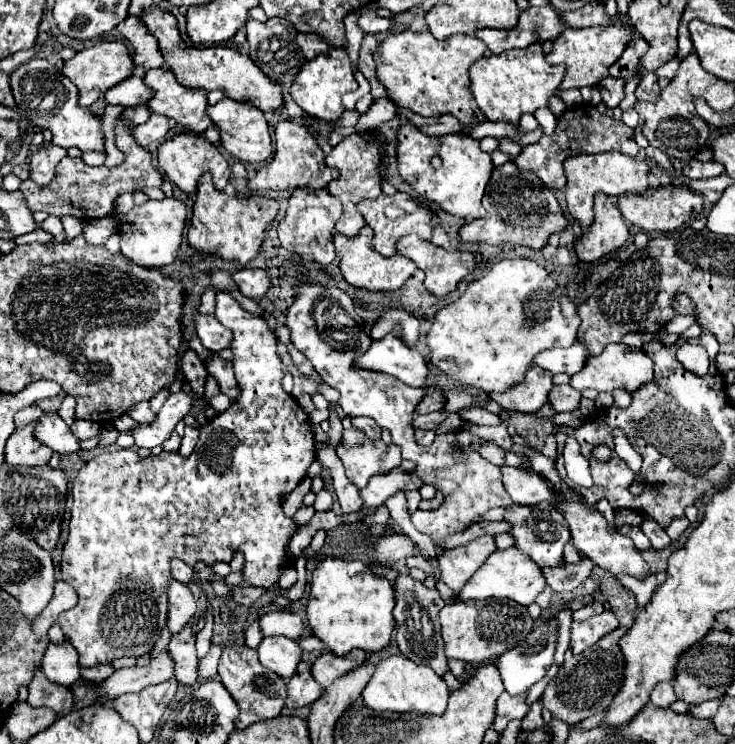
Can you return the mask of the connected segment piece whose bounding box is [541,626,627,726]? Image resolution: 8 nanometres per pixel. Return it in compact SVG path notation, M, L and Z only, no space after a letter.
M619 626L617 630L603 636L597 644L597 650L591 656L585 654L575 656L571 650L565 652L563 666L559 666L557 676L547 684L541 696L543 708L547 708L553 714L553 718L559 718L569 726L575 726L583 718L599 714L609 706L611 698L619 690L619 684L623 682L623 654L617 642L625 632L627 628Z

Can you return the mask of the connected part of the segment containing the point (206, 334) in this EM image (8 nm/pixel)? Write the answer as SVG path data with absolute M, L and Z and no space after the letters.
M195 310L193 324L207 350L221 352L231 346L231 330L223 328L223 324L219 324L215 314L201 314L199 310Z

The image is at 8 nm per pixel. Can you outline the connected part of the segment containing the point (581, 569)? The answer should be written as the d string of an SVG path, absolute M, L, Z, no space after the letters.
M581 558L581 562L577 564L565 564L561 568L543 568L543 576L547 584L553 588L553 592L561 594L561 592L573 592L579 584L583 584L591 574L591 568L593 568L591 560Z

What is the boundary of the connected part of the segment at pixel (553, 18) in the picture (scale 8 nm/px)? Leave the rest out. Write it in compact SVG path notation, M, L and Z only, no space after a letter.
M529 6L521 12L519 24L511 30L479 30L475 32L493 54L501 54L511 48L525 48L529 44L543 44L547 40L555 40L565 30L561 16L545 6Z

